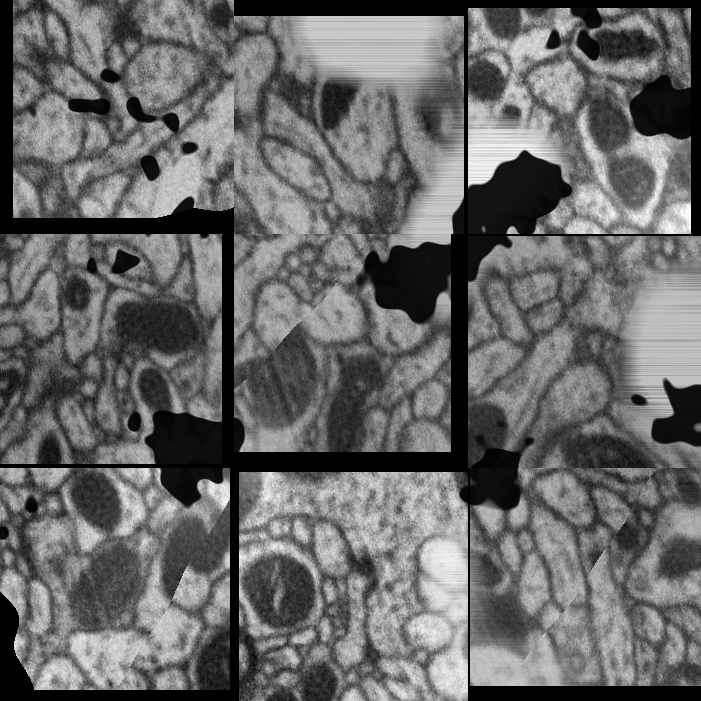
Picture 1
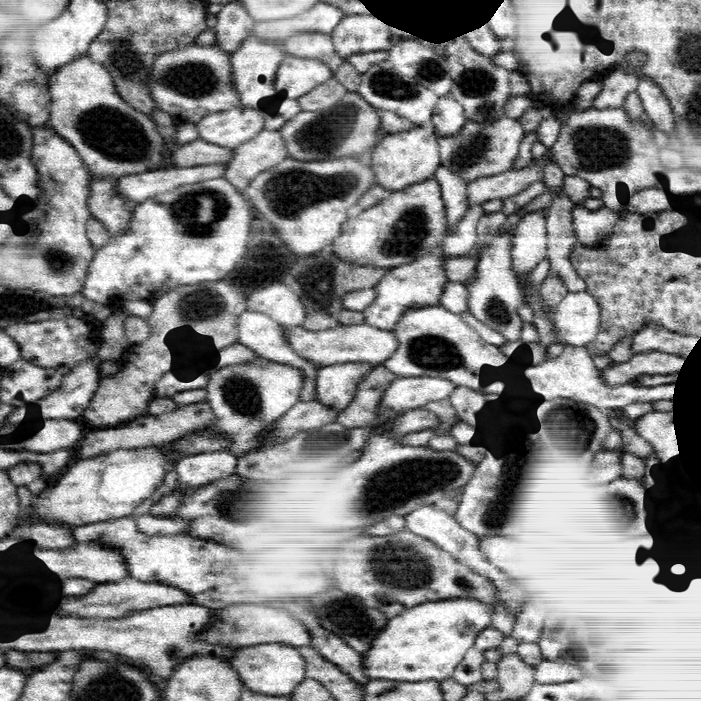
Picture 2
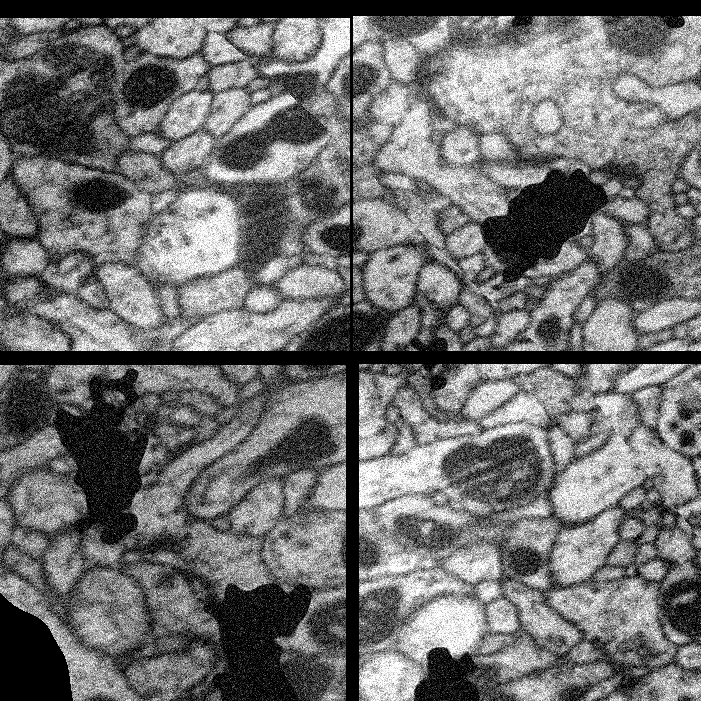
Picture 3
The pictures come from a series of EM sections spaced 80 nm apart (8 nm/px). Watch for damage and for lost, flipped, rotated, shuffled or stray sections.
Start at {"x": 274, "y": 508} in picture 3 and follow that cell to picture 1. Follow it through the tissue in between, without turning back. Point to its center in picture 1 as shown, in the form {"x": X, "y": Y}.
{"x": 298, "y": 167}

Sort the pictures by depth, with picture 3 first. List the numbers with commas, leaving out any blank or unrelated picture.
3, 1, 2

